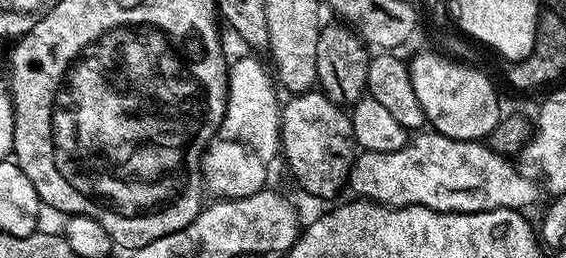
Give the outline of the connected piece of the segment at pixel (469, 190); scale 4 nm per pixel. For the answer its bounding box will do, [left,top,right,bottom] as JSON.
[351,132,538,214]

